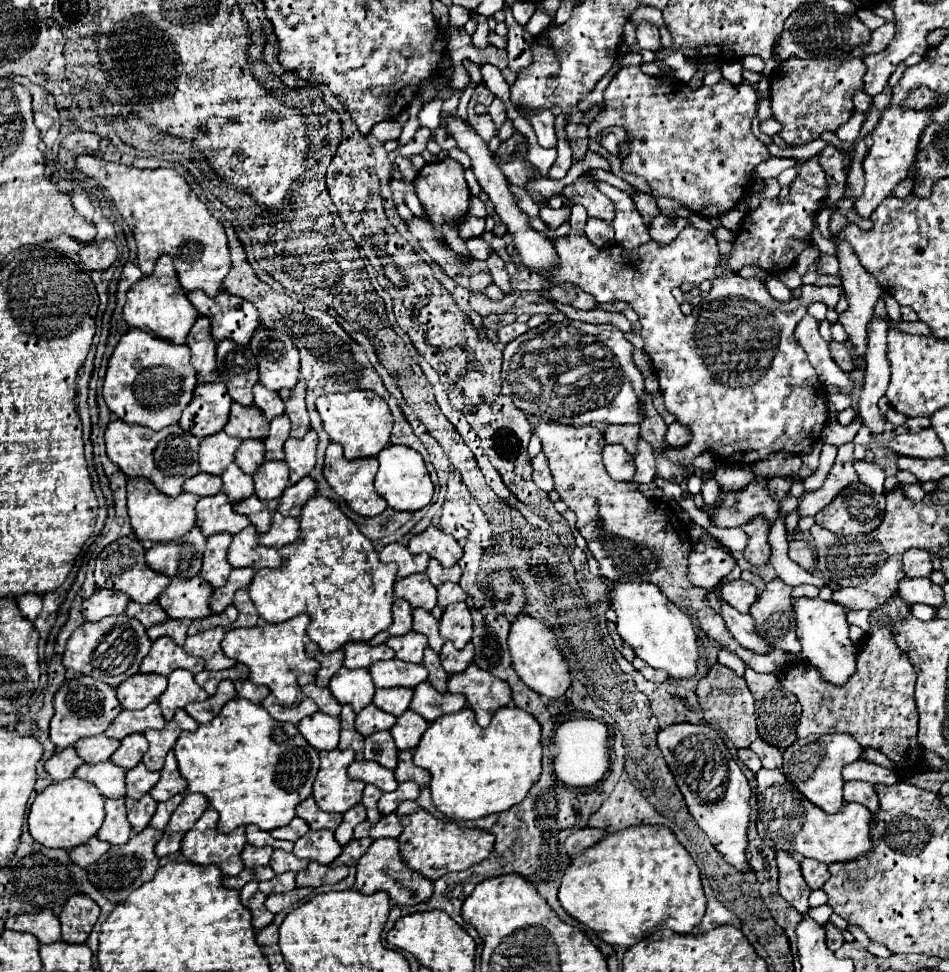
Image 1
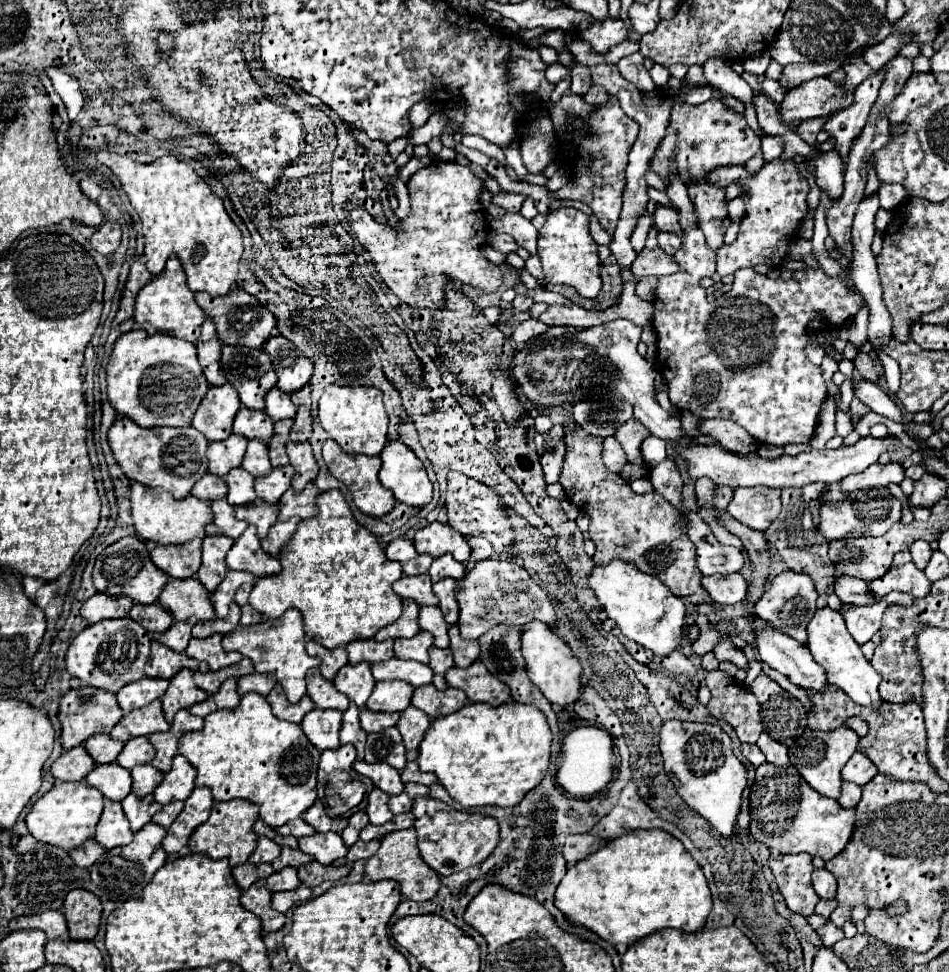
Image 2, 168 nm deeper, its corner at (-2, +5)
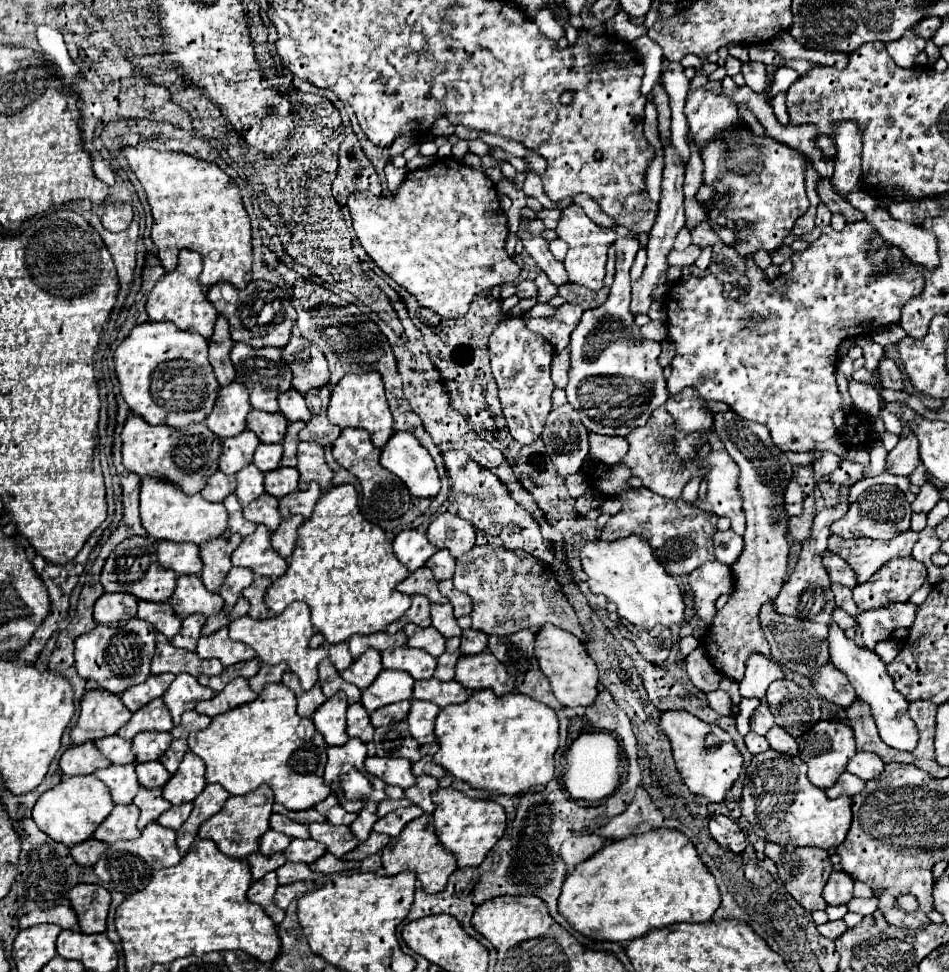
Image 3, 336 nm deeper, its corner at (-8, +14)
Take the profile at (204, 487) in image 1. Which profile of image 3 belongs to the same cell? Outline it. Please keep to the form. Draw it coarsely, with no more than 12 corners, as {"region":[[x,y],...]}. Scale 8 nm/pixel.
{"region":[[218,470],[200,494],[224,502],[236,490],[236,478]]}

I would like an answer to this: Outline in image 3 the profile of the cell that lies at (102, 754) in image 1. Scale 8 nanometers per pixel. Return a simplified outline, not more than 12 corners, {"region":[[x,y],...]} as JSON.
{"region":[[116,734],[96,746],[114,764],[134,764],[132,742]]}

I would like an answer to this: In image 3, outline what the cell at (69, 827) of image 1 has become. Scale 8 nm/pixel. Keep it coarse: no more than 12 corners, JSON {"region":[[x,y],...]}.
{"region":[[64,776],[38,798],[36,826],[72,848],[108,818],[94,776]]}

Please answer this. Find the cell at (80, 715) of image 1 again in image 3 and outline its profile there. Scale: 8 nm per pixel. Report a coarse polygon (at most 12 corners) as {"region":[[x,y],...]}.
{"region":[[106,690],[86,692],[72,744],[116,734],[130,710]]}

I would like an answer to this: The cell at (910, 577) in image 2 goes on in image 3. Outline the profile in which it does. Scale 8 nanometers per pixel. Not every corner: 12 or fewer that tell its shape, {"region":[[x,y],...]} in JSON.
{"region":[[890,558],[854,588],[858,610],[908,602],[924,584],[926,566]]}

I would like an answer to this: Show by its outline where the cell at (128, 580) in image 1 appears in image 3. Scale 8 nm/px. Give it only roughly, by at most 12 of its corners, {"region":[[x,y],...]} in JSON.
{"region":[[126,538],[104,564],[106,592],[166,602],[178,576],[148,538]]}

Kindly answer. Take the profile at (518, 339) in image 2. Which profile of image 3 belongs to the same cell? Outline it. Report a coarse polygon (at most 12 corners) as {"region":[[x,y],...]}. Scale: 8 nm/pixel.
{"region":[[564,304],[550,318],[526,318],[558,352],[582,318],[582,308]]}

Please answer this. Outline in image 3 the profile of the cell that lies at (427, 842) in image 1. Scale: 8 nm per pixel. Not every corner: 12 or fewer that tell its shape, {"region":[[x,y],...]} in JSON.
{"region":[[436,790],[434,826],[460,868],[482,864],[506,830],[504,808]]}

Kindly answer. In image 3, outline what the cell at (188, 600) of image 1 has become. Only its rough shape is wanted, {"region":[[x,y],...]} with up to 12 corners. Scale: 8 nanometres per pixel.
{"region":[[178,576],[170,604],[180,618],[224,606],[198,576]]}

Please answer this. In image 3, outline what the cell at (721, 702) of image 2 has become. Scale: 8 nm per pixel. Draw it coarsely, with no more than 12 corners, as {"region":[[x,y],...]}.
{"region":[[760,704],[750,718],[750,730],[768,734],[774,716],[766,704]]}

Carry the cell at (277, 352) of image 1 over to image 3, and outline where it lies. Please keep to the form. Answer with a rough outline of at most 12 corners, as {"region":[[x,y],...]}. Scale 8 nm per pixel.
{"region":[[292,336],[282,358],[300,394],[328,384],[328,362],[314,342]]}

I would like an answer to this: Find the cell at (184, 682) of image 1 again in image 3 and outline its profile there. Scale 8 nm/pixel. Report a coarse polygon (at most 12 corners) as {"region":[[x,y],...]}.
{"region":[[178,674],[162,696],[178,726],[186,710],[214,698],[190,674]]}

